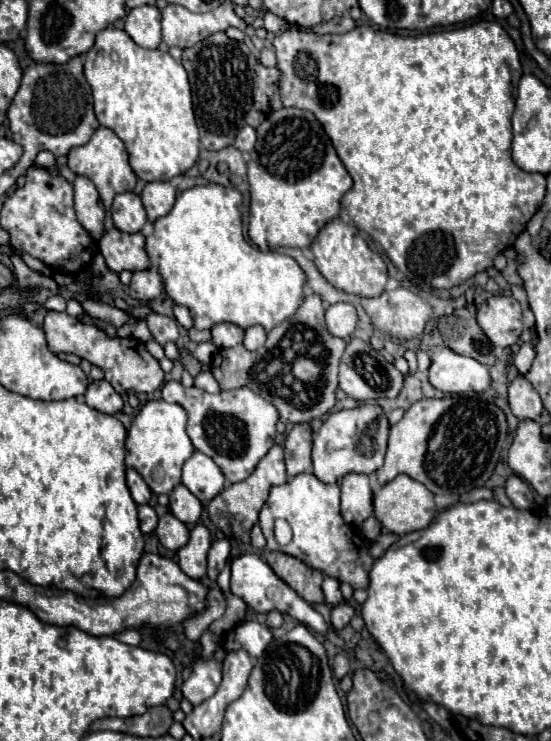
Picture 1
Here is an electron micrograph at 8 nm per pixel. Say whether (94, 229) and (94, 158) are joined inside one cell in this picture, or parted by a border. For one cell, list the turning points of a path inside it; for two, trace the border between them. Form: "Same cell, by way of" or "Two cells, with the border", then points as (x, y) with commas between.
Two cells, with the border (77, 175), (87, 176), (96, 185), (100, 200), (104, 203), (106, 210), (105, 230)

